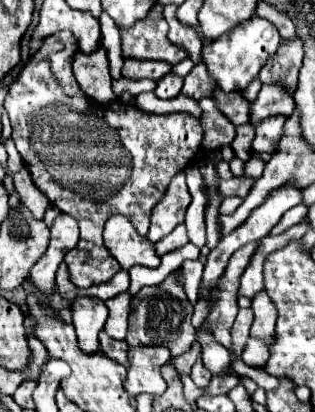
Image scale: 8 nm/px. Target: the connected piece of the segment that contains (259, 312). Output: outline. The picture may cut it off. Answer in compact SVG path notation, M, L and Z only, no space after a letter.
M260 291L254 295L252 311L254 311L254 331L258 331L254 335L264 339L270 345L274 337L274 327L276 327L276 307L266 295L266 291Z

